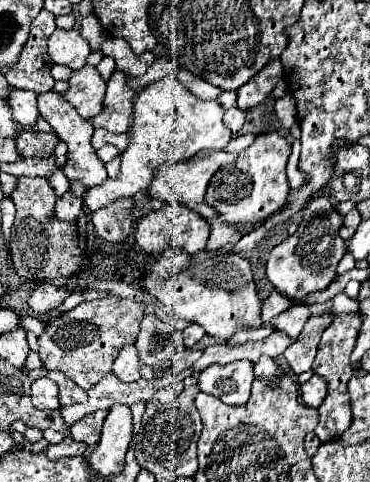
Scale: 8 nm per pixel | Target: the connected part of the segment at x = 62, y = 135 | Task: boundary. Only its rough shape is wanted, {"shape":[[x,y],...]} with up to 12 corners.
{"shape":[[60,92],[38,94],[40,116],[68,144],[64,176],[86,188],[108,176],[92,124]]}

